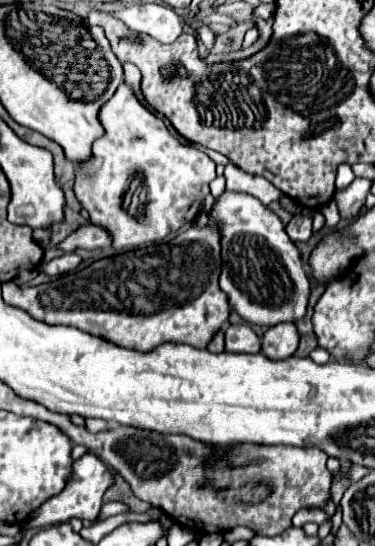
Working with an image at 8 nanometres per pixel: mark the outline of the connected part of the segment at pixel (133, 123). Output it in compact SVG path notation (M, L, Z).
M120 83L112 99L102 105L100 123L104 127L104 135L92 145L92 157L76 165L74 193L80 205L90 213L90 221L112 233L112 247L117 251L131 251L162 241L168 233L178 231L184 223L188 223L192 207L196 219L202 199L210 193L208 185L216 177L214 161L204 151L176 139L164 121L138 101L128 83Z

